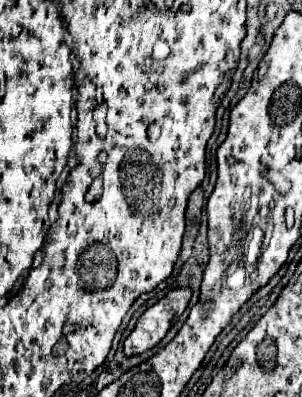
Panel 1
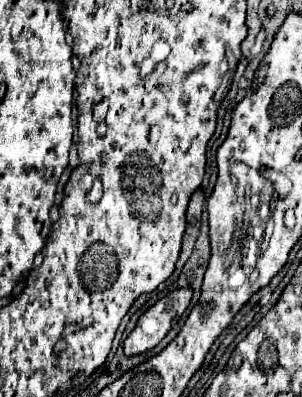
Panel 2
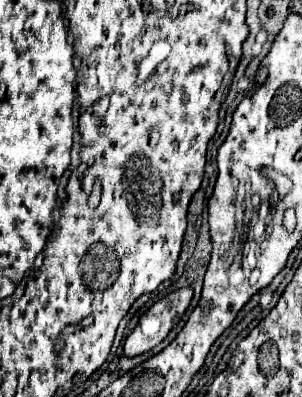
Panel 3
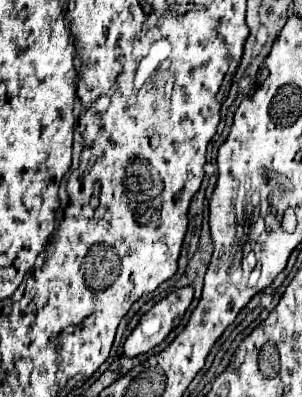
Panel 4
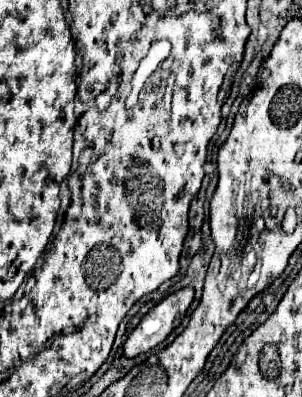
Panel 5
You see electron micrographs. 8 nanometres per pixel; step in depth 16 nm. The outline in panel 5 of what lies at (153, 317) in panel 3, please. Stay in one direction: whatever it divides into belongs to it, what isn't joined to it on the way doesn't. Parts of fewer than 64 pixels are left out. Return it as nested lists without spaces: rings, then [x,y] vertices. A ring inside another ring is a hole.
[[[182,288],[170,296],[166,296],[160,304],[156,304],[142,320],[140,324],[130,332],[128,340],[124,342],[124,354],[128,358],[134,358],[142,352],[152,350],[160,342],[166,340],[166,336],[176,328],[176,318],[186,314],[194,300],[194,288]]]

